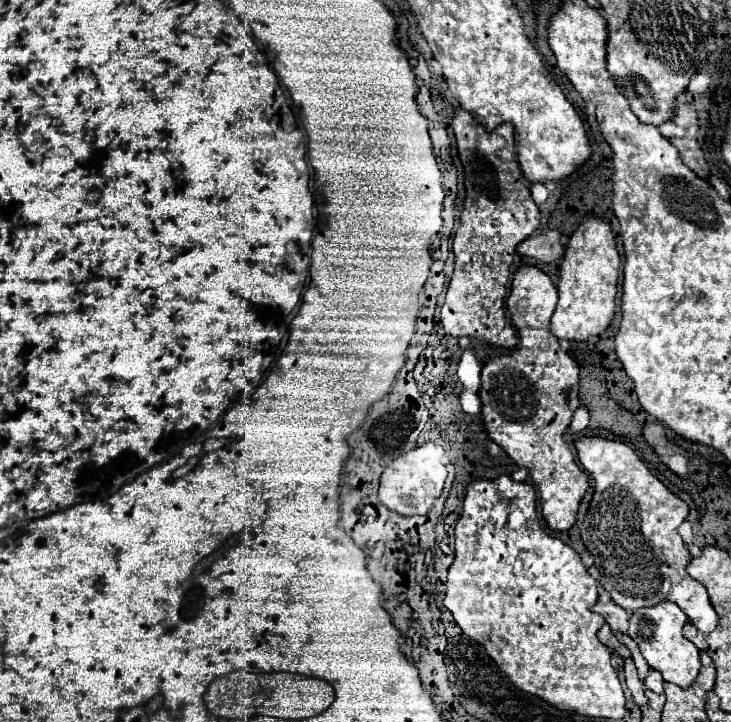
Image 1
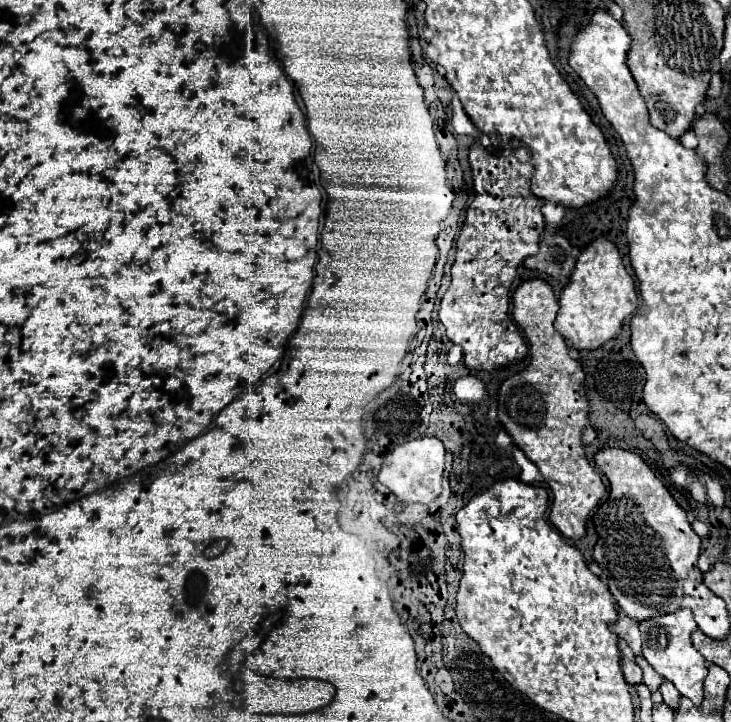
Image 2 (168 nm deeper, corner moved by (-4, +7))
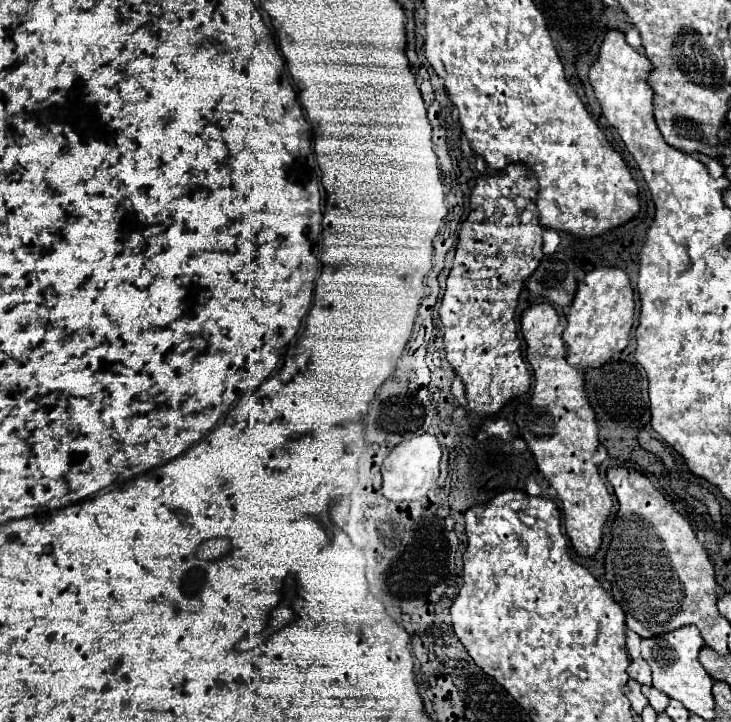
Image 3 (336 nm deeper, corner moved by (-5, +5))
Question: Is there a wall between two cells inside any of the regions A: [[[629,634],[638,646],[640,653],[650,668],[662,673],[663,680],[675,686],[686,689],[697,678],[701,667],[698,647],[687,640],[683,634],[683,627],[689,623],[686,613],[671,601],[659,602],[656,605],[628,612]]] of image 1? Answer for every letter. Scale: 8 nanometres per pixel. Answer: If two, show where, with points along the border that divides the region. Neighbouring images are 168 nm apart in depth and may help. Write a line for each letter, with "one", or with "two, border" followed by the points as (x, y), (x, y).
A: one

